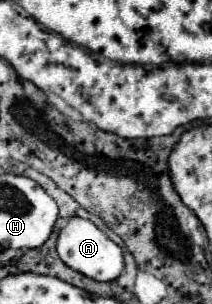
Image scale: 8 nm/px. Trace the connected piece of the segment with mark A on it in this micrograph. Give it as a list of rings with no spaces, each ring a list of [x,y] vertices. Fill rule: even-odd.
[[[71,217],[67,219],[65,227],[61,227],[57,237],[57,253],[65,265],[69,265],[73,271],[95,279],[95,281],[113,281],[123,271],[123,253],[117,243],[113,243],[99,227],[95,227],[89,219]]]

